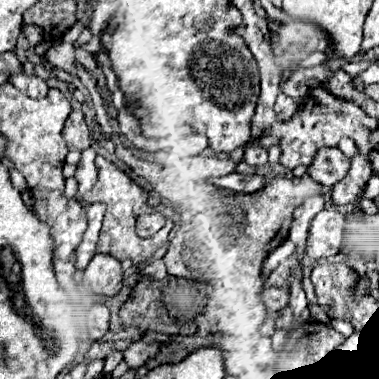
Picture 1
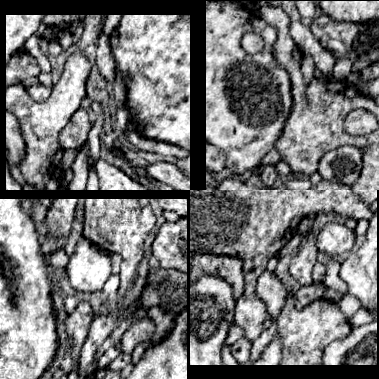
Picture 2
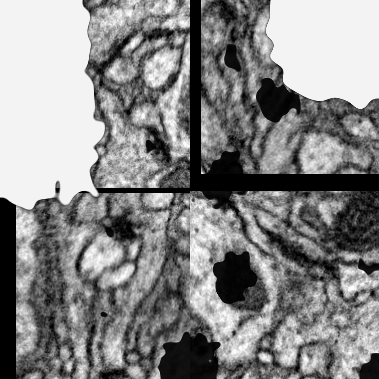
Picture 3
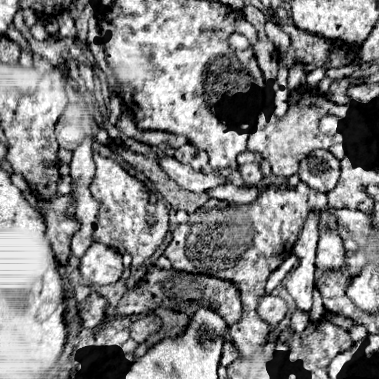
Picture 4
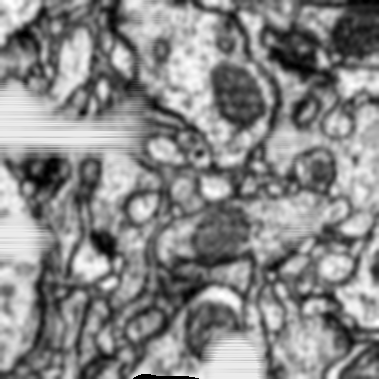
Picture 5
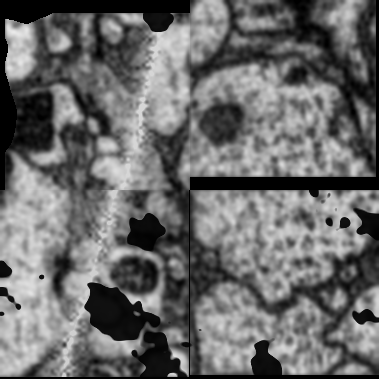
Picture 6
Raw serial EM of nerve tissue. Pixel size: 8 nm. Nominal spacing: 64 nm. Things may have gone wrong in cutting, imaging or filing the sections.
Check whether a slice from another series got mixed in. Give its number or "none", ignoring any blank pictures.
6

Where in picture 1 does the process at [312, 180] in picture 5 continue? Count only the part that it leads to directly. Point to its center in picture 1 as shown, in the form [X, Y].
[330, 166]

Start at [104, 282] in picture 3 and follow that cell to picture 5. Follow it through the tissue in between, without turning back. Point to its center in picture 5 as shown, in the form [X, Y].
[111, 284]

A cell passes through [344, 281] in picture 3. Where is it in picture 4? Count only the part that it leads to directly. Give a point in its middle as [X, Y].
[367, 92]

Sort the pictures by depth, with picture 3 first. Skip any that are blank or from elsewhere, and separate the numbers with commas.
3, 5, 2, 4, 1

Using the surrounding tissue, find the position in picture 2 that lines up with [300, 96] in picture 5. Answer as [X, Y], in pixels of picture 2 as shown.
[322, 99]

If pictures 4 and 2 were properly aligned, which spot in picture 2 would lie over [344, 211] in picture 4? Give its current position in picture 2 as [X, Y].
[348, 192]

